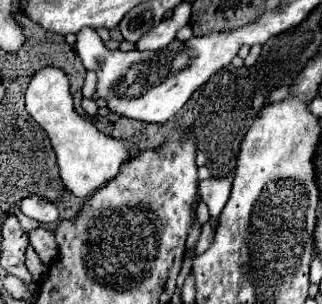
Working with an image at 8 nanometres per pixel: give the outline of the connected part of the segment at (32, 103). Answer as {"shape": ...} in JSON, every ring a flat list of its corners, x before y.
{"shape":[[43,68,31,78,25,92,25,106,31,118,47,132,53,144,59,176,65,190,77,198,87,198,97,192,103,184,113,180,119,174,121,164,131,158,127,140,115,140,99,132,91,120,85,120,75,112,69,78,59,68]]}

